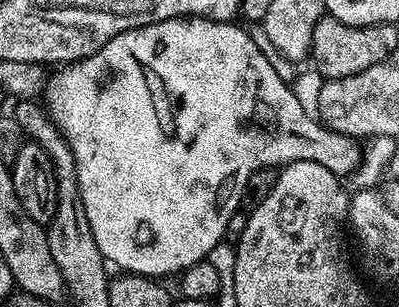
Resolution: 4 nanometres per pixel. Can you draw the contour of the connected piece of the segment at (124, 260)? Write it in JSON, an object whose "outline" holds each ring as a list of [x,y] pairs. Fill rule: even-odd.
{"outline":[[[208,17],[163,19],[147,27],[123,31],[112,37],[97,53],[92,53],[81,61],[70,61],[54,73],[57,74],[54,77],[52,74],[46,80],[43,105],[73,152],[81,209],[87,215],[95,247],[99,247],[101,256],[110,266],[118,265],[121,268],[118,270],[134,273],[137,277],[166,279],[165,277],[171,276],[172,273],[180,275],[187,267],[206,260],[210,256],[209,252],[220,243],[221,236],[229,225],[229,217],[225,212],[236,207],[239,190],[256,169],[284,167],[293,161],[310,161],[327,167],[327,171],[332,173],[351,175],[361,162],[362,148],[358,142],[352,137],[342,137],[324,128],[314,116],[308,117],[307,109],[296,99],[287,82],[275,73],[263,49],[260,49],[237,23],[210,21]]]}

